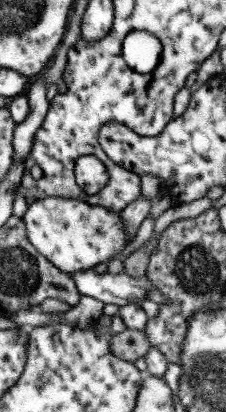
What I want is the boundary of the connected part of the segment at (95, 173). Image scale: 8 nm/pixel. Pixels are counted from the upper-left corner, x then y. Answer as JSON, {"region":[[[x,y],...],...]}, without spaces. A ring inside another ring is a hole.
{"region":[[[82,155],[74,163],[74,177],[85,193],[95,195],[107,185],[109,174],[106,165],[98,157]]]}

